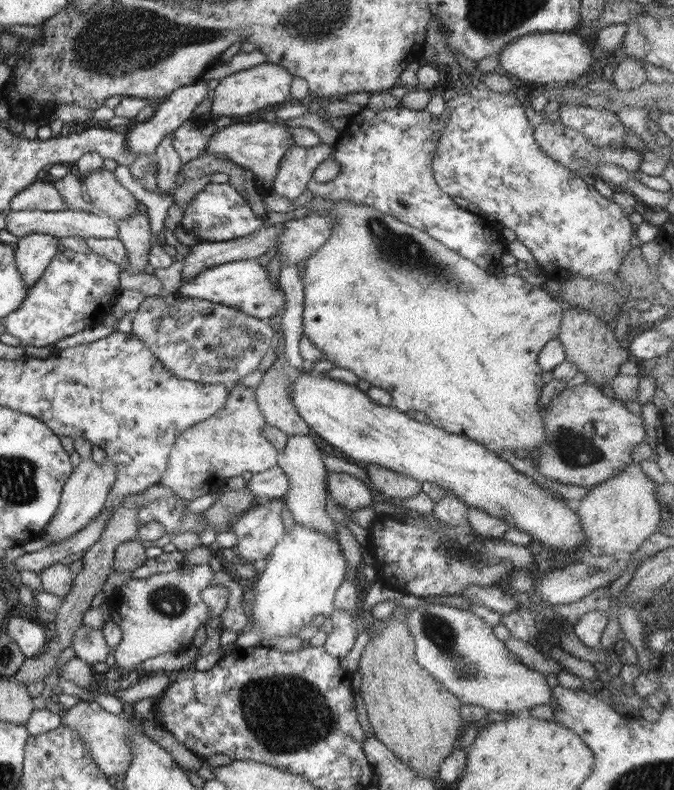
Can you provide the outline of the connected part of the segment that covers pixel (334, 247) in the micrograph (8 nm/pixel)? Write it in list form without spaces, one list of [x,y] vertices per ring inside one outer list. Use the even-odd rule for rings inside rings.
[[[315,196],[310,200],[308,206],[310,213],[323,210],[333,220],[331,235],[318,250],[312,253],[312,256],[306,259],[304,274],[302,274],[304,287],[303,333],[322,352],[323,358],[332,361],[336,367],[351,370],[360,380],[366,380],[371,385],[390,393],[395,410],[402,413],[422,412],[430,420],[431,425],[442,428],[450,434],[464,436],[483,444],[498,456],[507,450],[512,450],[514,454],[518,455],[532,456],[541,446],[544,446],[546,429],[544,429],[542,414],[548,408],[545,406],[541,409],[537,405],[542,388],[544,388],[541,379],[543,370],[538,366],[537,358],[544,345],[559,335],[564,308],[560,306],[558,298],[546,287],[528,283],[518,273],[502,276],[498,272],[480,268],[476,263],[460,256],[457,252],[432,238],[427,232],[367,205]],[[386,240],[392,240],[392,258],[386,256],[388,254]]]

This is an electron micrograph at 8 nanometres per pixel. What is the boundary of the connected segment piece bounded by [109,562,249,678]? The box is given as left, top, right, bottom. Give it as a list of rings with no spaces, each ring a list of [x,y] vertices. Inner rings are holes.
[[[190,565],[172,572],[153,574],[144,579],[128,579],[120,584],[110,602],[111,620],[122,629],[122,640],[113,652],[111,661],[115,667],[128,677],[135,677],[136,668],[145,660],[164,653],[187,652],[193,645],[196,630],[204,626],[212,616],[208,605],[200,596],[200,591],[208,586],[220,584],[228,586],[228,601],[224,612],[218,613],[223,630],[233,630],[238,634],[248,624],[248,614],[241,605],[245,589],[249,586],[238,579],[229,568],[215,574],[210,565]]]

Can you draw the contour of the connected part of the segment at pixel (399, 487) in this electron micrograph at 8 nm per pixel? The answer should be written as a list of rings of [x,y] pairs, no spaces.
[[[366,464],[366,473],[381,498],[407,499],[423,492],[421,483],[376,464]]]

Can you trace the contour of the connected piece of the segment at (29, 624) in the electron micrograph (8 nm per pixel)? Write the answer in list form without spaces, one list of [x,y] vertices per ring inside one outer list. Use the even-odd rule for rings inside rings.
[[[24,615],[8,616],[3,631],[10,635],[27,658],[40,654],[47,643],[44,624],[37,619],[24,619]]]

